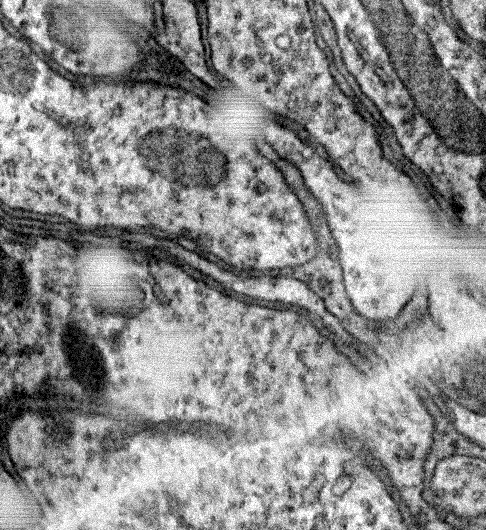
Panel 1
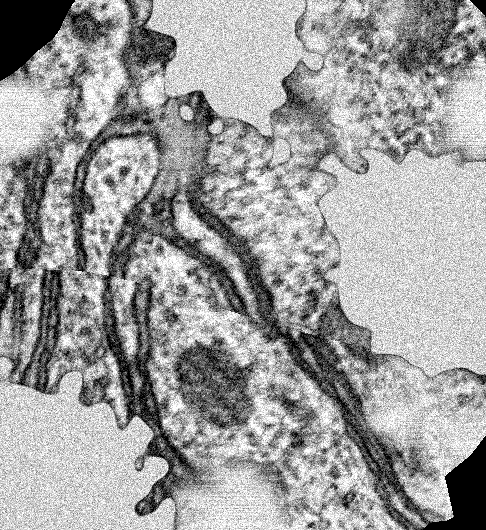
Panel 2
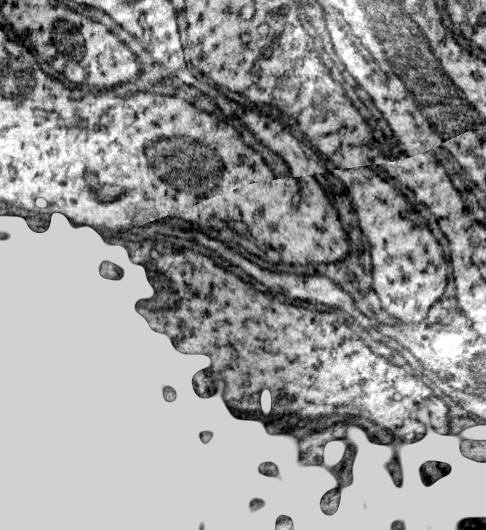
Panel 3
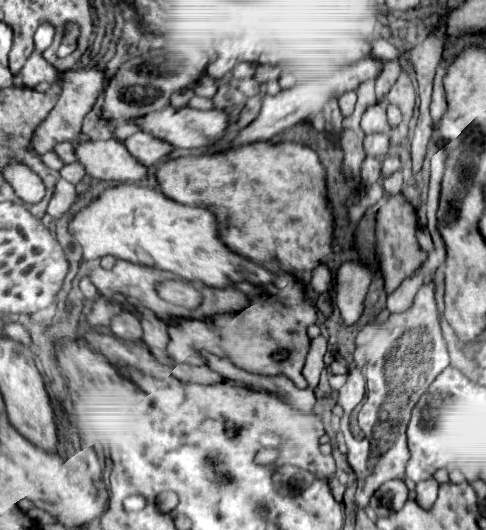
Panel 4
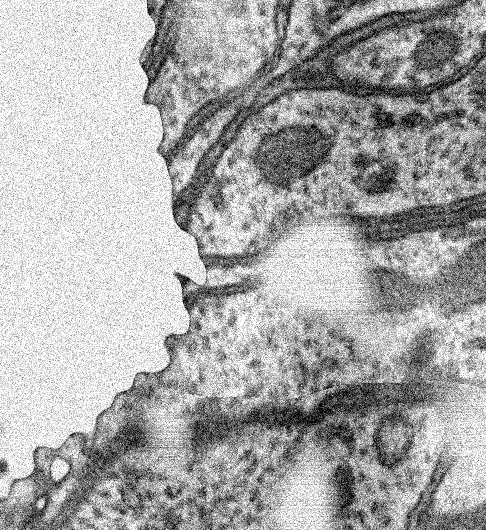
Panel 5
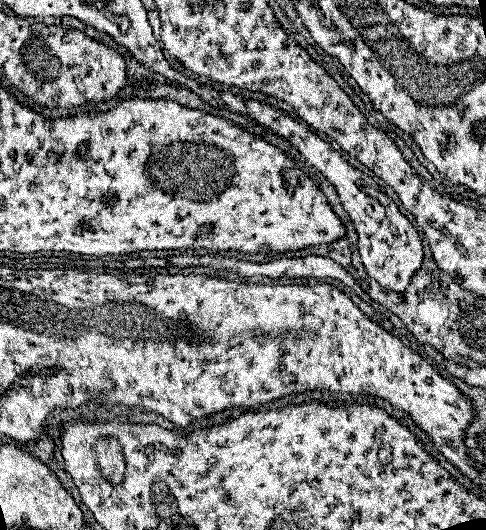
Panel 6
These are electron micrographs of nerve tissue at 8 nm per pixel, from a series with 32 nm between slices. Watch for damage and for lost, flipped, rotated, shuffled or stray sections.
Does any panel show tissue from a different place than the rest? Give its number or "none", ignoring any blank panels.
4

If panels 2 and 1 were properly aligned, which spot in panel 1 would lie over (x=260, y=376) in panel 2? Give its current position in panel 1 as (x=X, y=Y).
(x=163, y=194)

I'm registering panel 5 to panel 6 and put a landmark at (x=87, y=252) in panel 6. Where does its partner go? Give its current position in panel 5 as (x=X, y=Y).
(x=390, y=213)

